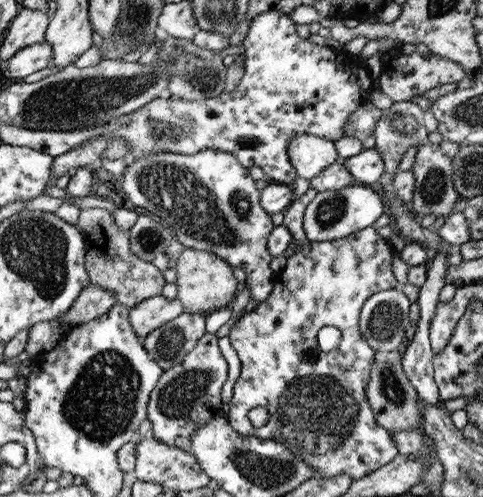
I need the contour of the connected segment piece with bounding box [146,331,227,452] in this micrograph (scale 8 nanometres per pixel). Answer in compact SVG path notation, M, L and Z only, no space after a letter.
M205 331L183 360L164 370L150 390L146 418L157 442L169 443L183 452L190 450L190 432L214 416L220 416L220 388L227 376L227 363L217 348L217 337Z

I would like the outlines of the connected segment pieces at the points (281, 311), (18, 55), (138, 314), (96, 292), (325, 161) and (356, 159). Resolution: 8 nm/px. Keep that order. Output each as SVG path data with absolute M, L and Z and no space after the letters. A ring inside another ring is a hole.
M369 226L353 234L347 235L345 238L321 242L307 242L286 258L283 270L280 270L280 272L276 274L276 286L271 289L269 296L265 298L265 301L257 303L249 313L244 312L240 319L230 328L228 333L231 348L235 350L235 354L237 354L240 364L239 376L233 384L231 398L227 403L228 413L225 416L229 426L231 426L235 432L247 437L252 436L267 441L271 440L278 442L279 445L283 445L287 450L290 450L290 453L301 457L302 461L305 461L309 465L309 468L315 471L321 478L346 474L351 480L357 480L373 472L375 469L378 469L380 466L383 466L397 456L398 452L390 436L390 432L374 421L374 412L366 401L364 390L368 381L368 372L378 354L367 344L367 342L365 342L365 339L359 332L358 325L360 309L371 294L381 292L381 290L396 288L398 286L398 282L393 276L391 266L394 255L395 250L389 246L387 240L383 239L377 234L373 227ZM323 326L335 326L335 328L338 328L341 337L337 347L328 352L323 352L319 349L315 337L317 330L323 328ZM255 406L265 408L268 414L267 421L259 428L253 427L251 423L249 423L249 419L247 419L247 411L251 410L251 408L255 408Z
M45 38L39 43L34 43L17 50L6 67L9 76L23 79L27 75L51 66L51 47L45 43Z
M158 295L147 298L128 309L128 321L131 330L141 343L145 335L148 335L154 328L165 324L168 320L173 320L181 313L182 306L177 298L167 300Z
M88 282L78 298L73 300L71 306L54 320L59 323L60 330L63 330L62 334L64 334L68 330L105 314L115 303L111 292L105 292L101 290L101 287Z
M312 134L295 135L288 140L288 144L287 155L293 171L307 181L335 164L338 157L332 141Z
M377 146L372 149L363 149L359 154L347 158L343 162L343 167L352 176L353 182L371 186L374 186L379 175L385 172L381 155L377 153Z

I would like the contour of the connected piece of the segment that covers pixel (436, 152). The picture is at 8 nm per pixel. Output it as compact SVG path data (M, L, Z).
M431 143L419 145L419 150L415 154L411 172L414 176L414 189L412 194L411 208L412 212L417 216L425 214L434 214L434 216L447 216L451 211L453 203L459 195L453 188L452 166L450 159L441 154L440 148Z

